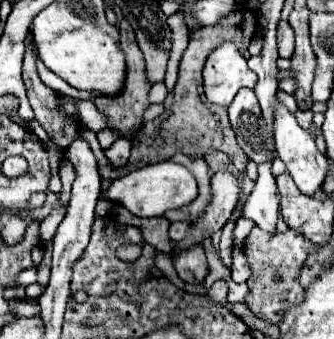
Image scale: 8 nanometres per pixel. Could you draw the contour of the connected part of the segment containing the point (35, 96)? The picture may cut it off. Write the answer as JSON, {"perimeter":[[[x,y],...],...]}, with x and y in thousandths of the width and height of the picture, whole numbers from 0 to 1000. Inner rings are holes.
{"perimeter":[[[90,94],[78,106],[66,224],[72,224],[78,277],[84,277],[108,354],[126,366],[126,378],[180,437],[204,437],[234,407],[234,378],[228,378],[228,360],[210,354],[192,336],[186,313],[174,307],[174,277],[120,236],[114,206],[108,206],[108,153],[102,153]]]}

